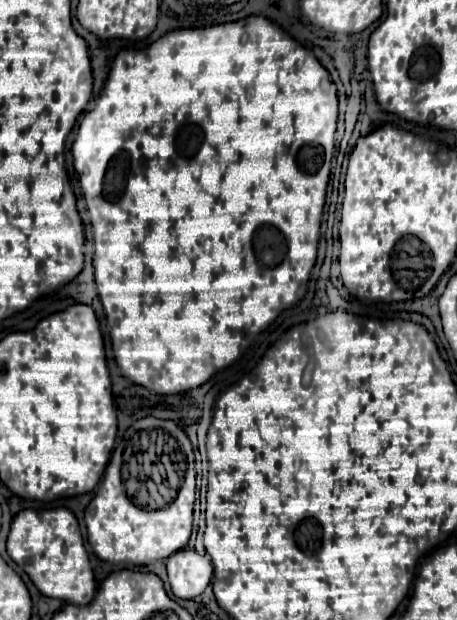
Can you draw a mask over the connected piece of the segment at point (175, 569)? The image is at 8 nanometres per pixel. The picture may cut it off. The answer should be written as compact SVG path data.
M182 548L166 558L170 588L176 598L196 598L212 580L212 562L192 548Z

